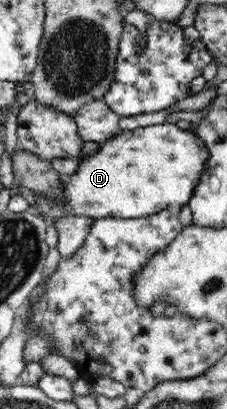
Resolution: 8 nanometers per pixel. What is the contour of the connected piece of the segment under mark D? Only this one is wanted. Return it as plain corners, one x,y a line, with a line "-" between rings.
169,122
121,131
99,145
94,155
78,162
72,175
61,175
59,200
31,192
36,196
36,216
45,222
50,248
58,243
56,221
65,216
133,219
149,217
169,207
180,209
190,201
208,159
208,150
197,134

